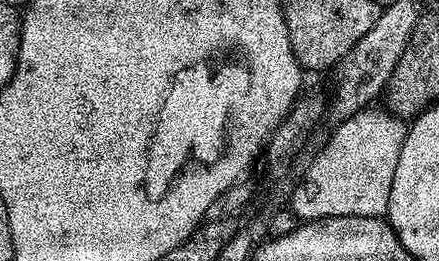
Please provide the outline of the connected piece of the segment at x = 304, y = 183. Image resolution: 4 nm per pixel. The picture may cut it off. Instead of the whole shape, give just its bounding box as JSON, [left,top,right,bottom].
[291,110,407,222]

